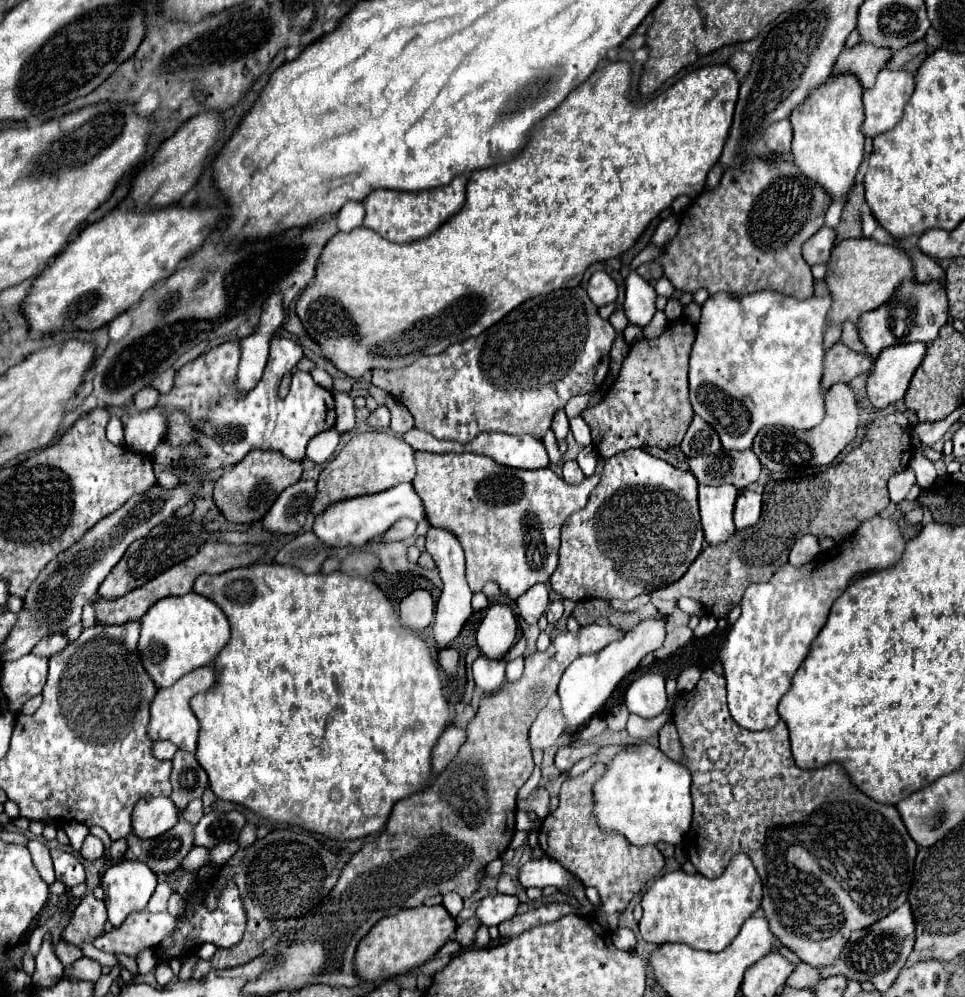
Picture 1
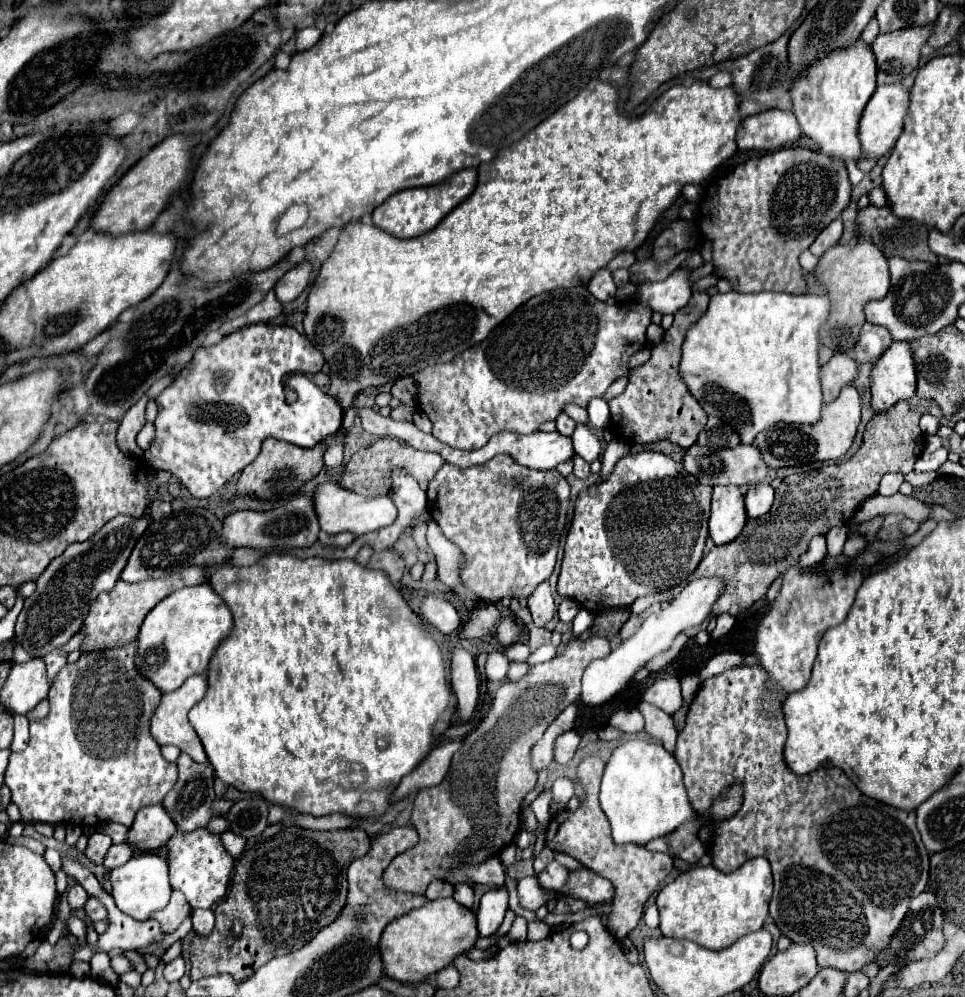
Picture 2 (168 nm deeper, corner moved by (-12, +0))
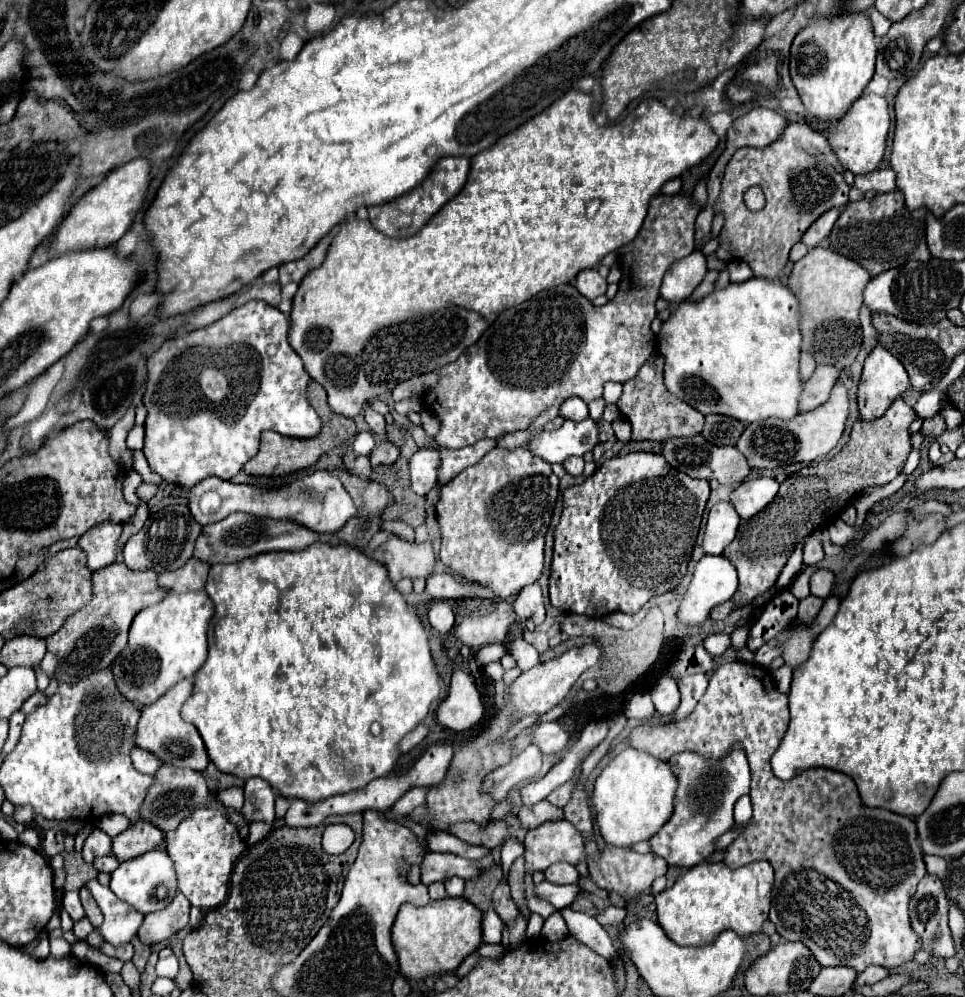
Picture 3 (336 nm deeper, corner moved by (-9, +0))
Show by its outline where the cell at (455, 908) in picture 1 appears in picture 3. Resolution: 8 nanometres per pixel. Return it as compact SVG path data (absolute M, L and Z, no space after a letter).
M450 878L444 884L446 884L446 892L450 898L462 898L462 894L464 894L464 880L462 878Z

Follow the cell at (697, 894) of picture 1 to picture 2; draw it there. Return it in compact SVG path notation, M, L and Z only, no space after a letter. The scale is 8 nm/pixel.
M751 858L731 874L711 866L695 866L679 874L659 892L657 908L661 916L661 934L669 938L687 938L709 950L727 948L739 936L763 928L771 892L773 876L767 858Z

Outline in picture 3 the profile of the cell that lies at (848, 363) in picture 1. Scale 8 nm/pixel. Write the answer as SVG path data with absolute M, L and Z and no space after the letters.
M820 364L816 366L814 374L810 380L804 382L804 392L802 392L802 412L814 410L820 404L824 404L830 398L830 392L834 384L840 378L840 368L830 366L830 364Z

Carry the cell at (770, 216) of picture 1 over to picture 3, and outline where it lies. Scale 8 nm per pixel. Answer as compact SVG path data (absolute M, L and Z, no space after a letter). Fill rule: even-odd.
M792 122L774 144L762 150L740 148L730 158L720 196L714 202L714 212L724 216L720 244L728 244L732 258L744 260L754 276L780 282L790 248L802 240L810 224L824 212L834 206L846 206L848 192L850 186L844 182L844 168L828 140L806 122ZM750 186L760 186L766 196L766 206L760 212L750 212L744 204L742 196Z

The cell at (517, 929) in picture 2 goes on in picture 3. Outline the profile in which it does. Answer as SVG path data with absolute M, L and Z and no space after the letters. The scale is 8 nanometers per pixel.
M506 882L498 884L498 888L492 894L492 900L494 900L494 908L496 908L496 912L498 912L498 916L502 918L504 924L510 924L520 916L518 908L514 906L514 902L510 898L510 888L508 888Z

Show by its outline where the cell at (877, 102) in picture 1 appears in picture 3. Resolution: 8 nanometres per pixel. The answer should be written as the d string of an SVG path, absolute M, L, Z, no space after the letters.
M864 94L854 102L854 108L846 114L846 120L842 124L834 124L830 134L830 146L834 146L836 156L842 160L842 166L854 174L868 174L876 170L878 162L884 156L886 150L886 138L890 132L890 112L888 102L884 96L878 94Z

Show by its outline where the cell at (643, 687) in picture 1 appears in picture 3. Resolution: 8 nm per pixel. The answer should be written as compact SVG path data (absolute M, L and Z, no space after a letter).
M664 676L656 682L656 686L650 690L650 696L652 696L652 702L656 706L656 712L662 716L672 714L680 704L678 684L674 678L668 678L668 676Z

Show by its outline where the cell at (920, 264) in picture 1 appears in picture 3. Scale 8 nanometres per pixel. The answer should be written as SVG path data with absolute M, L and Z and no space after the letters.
M888 192L878 194L872 200L858 200L848 202L844 212L838 218L830 234L830 244L842 256L858 260L872 276L880 272L902 266L906 260L930 260L930 252L926 246L926 212L920 210L906 210L902 192Z

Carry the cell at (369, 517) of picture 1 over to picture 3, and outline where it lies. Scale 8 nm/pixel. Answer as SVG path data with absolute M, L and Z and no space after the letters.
M318 470L302 480L296 480L282 488L258 488L248 484L232 484L222 482L216 476L202 480L202 484L196 484L194 488L176 488L176 496L184 494L190 498L190 512L196 516L198 522L214 524L226 518L232 512L246 512L254 516L270 516L270 518L290 518L298 524L306 524L314 532L338 532L350 518L360 514L360 508L354 504L352 496L346 492L342 482L334 478L328 470Z

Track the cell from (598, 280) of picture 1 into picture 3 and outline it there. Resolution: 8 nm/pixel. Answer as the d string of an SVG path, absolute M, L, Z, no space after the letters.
M582 270L576 276L576 288L582 292L588 300L594 300L602 294L606 294L606 280L598 274L598 270Z

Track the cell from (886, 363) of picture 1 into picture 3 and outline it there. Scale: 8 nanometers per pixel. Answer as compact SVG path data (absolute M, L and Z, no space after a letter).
M878 344L864 362L862 380L858 386L860 418L880 418L908 388L910 380L904 366L884 346Z

